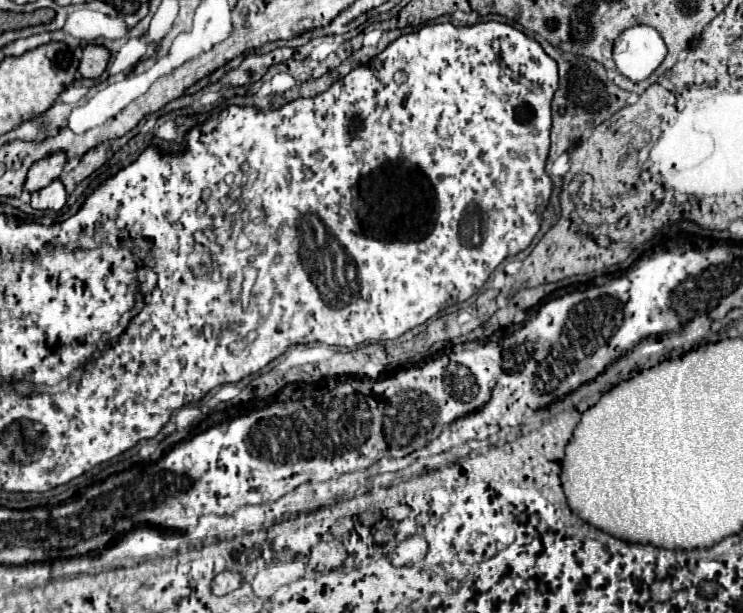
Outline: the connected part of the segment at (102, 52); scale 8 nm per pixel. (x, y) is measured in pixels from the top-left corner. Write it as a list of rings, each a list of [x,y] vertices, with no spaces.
[[[86,44],[78,70],[84,78],[98,78],[106,70],[108,58],[110,58],[110,52],[108,52],[106,46]]]

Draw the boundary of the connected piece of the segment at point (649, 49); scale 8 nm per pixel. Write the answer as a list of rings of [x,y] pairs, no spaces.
[[[644,24],[626,28],[614,40],[614,62],[622,76],[640,82],[646,80],[664,60],[666,44],[662,36]]]

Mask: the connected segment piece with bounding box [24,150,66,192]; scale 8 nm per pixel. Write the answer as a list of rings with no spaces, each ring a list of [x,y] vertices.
[[[58,150],[54,154],[48,154],[46,158],[34,162],[34,166],[28,170],[24,190],[34,192],[34,190],[40,190],[40,188],[48,186],[54,178],[60,176],[64,164],[66,164],[66,154],[62,154],[62,150]]]

